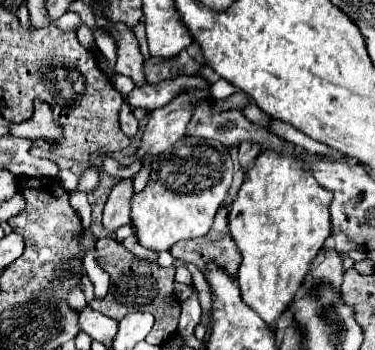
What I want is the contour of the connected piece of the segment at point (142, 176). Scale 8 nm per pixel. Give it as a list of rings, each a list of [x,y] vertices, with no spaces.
[[[146,158],[143,162],[141,170],[133,177],[133,189],[135,193],[144,189],[149,180],[150,171],[151,161]]]

